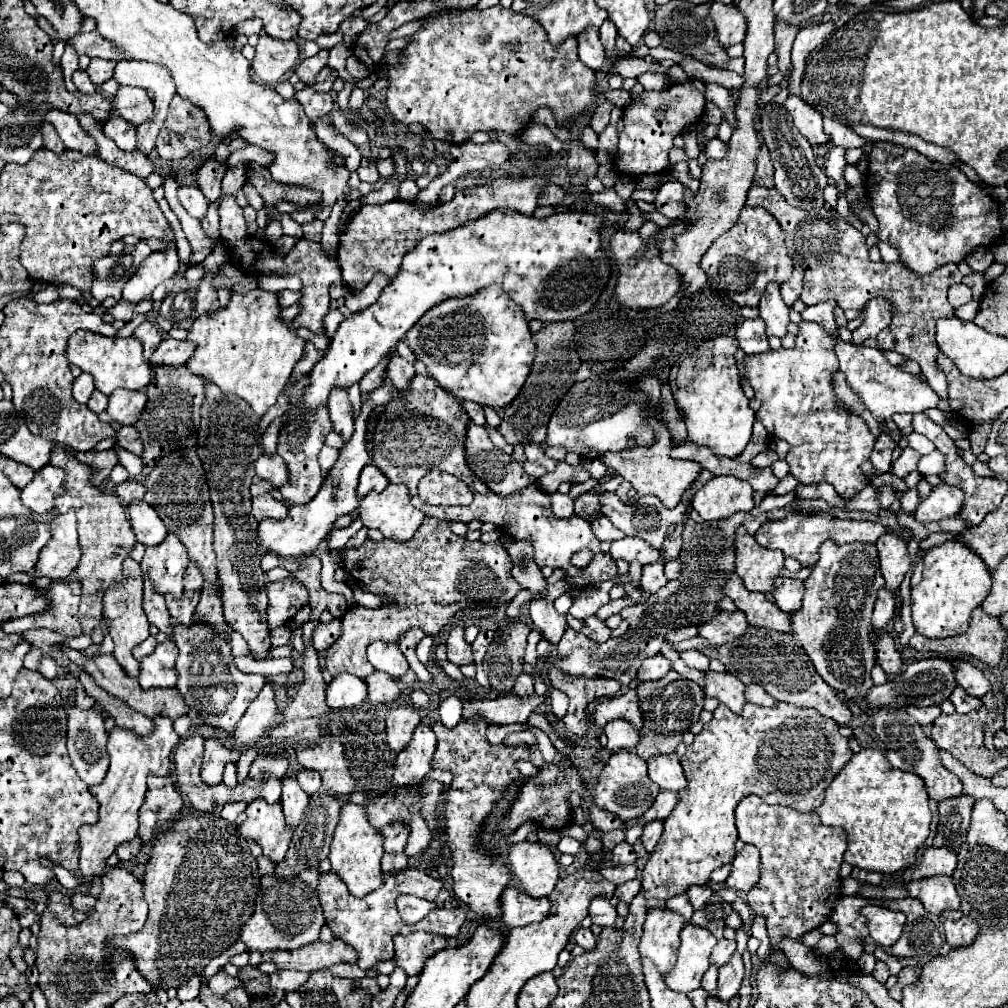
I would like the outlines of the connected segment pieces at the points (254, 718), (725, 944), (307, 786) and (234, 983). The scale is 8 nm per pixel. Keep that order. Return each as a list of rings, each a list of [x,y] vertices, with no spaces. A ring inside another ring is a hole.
[[[266,676],[266,684],[264,684],[264,688],[262,688],[262,692],[258,692],[258,696],[250,702],[250,706],[248,706],[248,710],[246,710],[246,714],[242,716],[242,720],[238,722],[238,728],[236,728],[236,732],[234,732],[234,746],[238,748],[238,750],[248,750],[248,748],[254,748],[256,744],[258,744],[258,740],[262,738],[262,734],[276,722],[276,714],[278,714],[278,710],[276,710],[276,696],[274,696],[274,682],[272,680],[268,680],[268,676]]]
[[[726,938],[718,940],[718,944],[712,950],[710,962],[718,964],[718,966],[724,966],[726,960],[730,960],[730,956],[734,954],[734,950],[736,950],[736,940],[726,940]]]
[[[302,770],[302,772],[296,776],[296,780],[298,780],[300,788],[302,788],[306,794],[314,794],[314,792],[318,792],[318,788],[320,788],[320,776],[318,776],[318,772],[314,772],[314,770]]]
[[[220,970],[216,976],[212,976],[208,980],[208,988],[212,990],[212,994],[216,994],[218,998],[224,998],[224,994],[232,992],[234,988],[242,988],[242,982],[238,978],[230,978],[224,970]]]

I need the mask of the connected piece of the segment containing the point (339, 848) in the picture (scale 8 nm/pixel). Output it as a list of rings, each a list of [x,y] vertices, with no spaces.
[[[344,804],[340,812],[340,822],[334,832],[334,840],[330,846],[328,860],[332,864],[332,870],[342,878],[342,882],[348,886],[352,896],[362,898],[384,884],[384,872],[380,868],[382,854],[384,854],[382,834],[370,826],[364,808],[356,804]]]

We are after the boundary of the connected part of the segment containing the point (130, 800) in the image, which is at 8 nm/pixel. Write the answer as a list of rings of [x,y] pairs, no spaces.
[[[164,716],[154,719],[154,732],[146,738],[134,736],[122,728],[114,728],[108,736],[108,756],[110,768],[102,784],[90,788],[90,792],[100,802],[98,822],[94,826],[86,826],[80,830],[80,864],[74,870],[78,878],[82,878],[82,886],[90,886],[92,878],[102,874],[106,868],[106,858],[114,852],[120,842],[132,840],[138,832],[138,810],[146,798],[146,778],[150,772],[162,772],[162,776],[170,770],[170,756],[180,738],[174,732],[173,722]]]

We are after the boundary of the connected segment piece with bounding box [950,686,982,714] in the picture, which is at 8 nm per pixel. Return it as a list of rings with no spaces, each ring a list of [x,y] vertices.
[[[960,686],[954,688],[954,692],[952,692],[952,696],[950,696],[950,702],[954,704],[956,712],[966,712],[966,714],[968,714],[970,710],[974,710],[974,708],[980,708],[980,704],[982,704],[982,700],[968,696]]]

